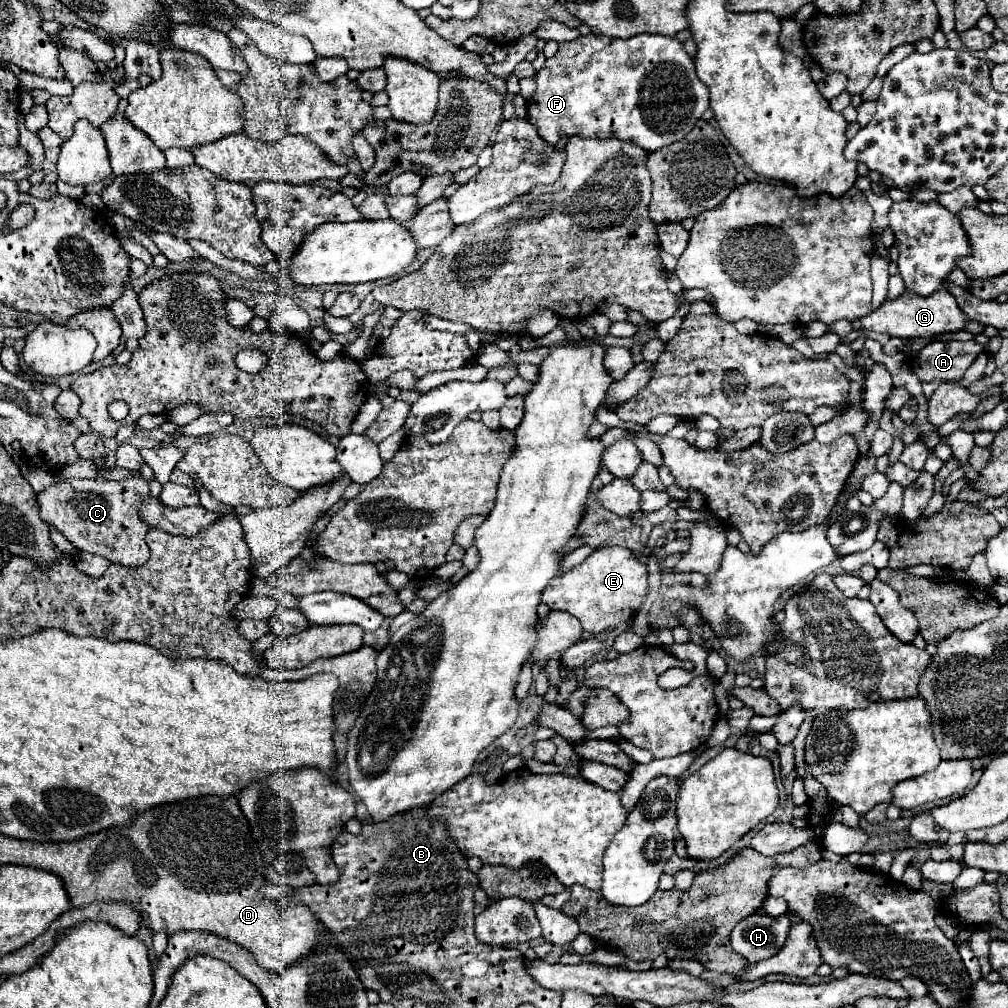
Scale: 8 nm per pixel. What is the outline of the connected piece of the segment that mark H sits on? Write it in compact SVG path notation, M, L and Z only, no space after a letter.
M753 913L735 925L731 933L731 945L751 965L769 959L781 951L789 935L791 915L759 915Z

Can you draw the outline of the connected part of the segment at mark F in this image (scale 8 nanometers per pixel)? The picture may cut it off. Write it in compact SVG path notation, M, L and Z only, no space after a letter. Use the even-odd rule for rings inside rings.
M593 33L581 35L575 41L559 43L557 53L545 61L545 67L535 75L535 81L537 91L527 103L527 119L549 145L555 145L561 137L617 137L653 153L683 139L709 107L709 89L697 79L693 57L687 55L679 39L665 35L643 33L629 39Z

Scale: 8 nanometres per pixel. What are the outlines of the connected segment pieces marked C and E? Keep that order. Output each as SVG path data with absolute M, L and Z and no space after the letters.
M65 479L57 485L47 487L37 495L37 503L41 507L41 519L53 525L71 545L85 553L97 553L111 563L121 563L125 567L141 567L149 559L149 547L143 541L147 533L147 523L139 519L139 509L143 499L149 495L149 485L145 479L123 479L123 481L97 481L97 479Z
M603 547L595 549L581 565L567 571L561 577L553 577L549 587L541 593L543 603L553 611L565 611L575 615L583 629L591 633L603 633L615 629L633 617L649 593L647 565L631 557L625 547Z

